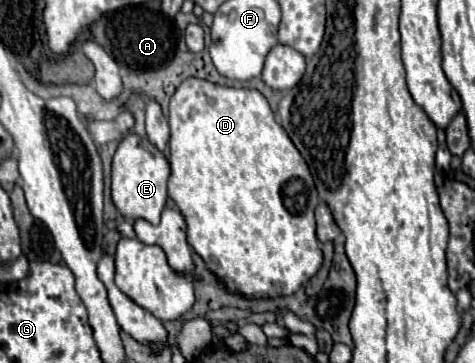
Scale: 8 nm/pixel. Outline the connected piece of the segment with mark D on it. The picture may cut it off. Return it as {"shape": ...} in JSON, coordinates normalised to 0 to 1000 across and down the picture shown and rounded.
{"shape":[[[394,212],[364,256],[356,284],[356,350],[360,350],[360,388],[356,388],[356,543],[368,554],[373,576],[389,598],[394,614],[394,664],[398,675],[432,713],[440,741],[453,758],[465,758],[478,780],[482,802],[503,802],[524,818],[558,818],[558,813],[613,813],[621,807],[638,780],[646,780],[676,736],[680,697],[672,686],[672,664],[663,653],[663,570],[672,559],[672,537],[663,526],[651,460],[642,455],[642,438],[600,366],[600,355],[579,333],[579,317],[562,284],[562,273],[541,245],[520,240],[478,240],[457,234],[419,212]]]}

